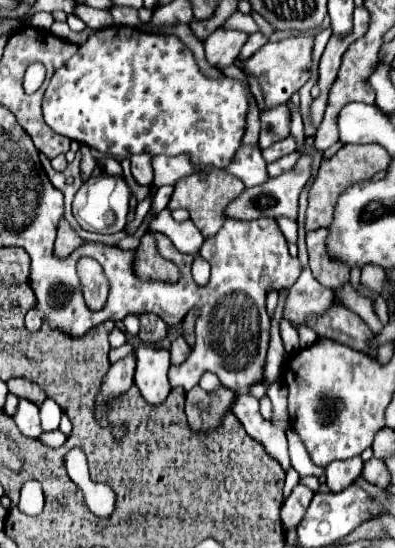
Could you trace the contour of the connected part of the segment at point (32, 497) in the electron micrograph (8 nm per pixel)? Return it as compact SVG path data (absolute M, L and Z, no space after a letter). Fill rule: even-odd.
M35 480L26 482L21 488L19 510L26 515L37 516L42 512L44 504L45 497L41 484Z

